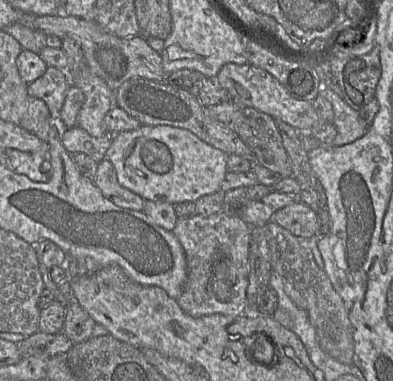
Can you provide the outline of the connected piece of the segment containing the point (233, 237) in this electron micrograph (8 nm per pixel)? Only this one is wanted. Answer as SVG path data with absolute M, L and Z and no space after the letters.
M222 211L209 217L197 214L191 218L177 218L172 233L183 247L187 264L186 281L177 302L187 315L191 317L213 314L240 316L247 312L250 228L243 218L231 217Z

